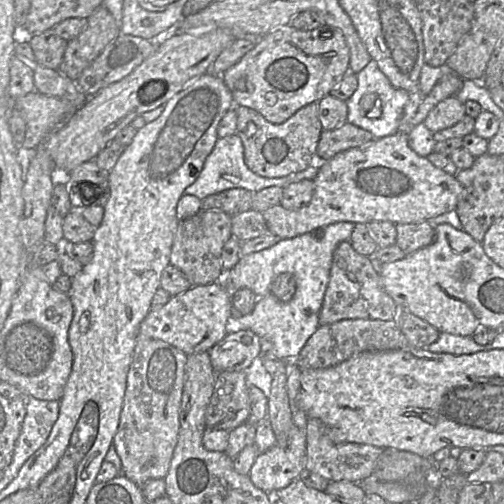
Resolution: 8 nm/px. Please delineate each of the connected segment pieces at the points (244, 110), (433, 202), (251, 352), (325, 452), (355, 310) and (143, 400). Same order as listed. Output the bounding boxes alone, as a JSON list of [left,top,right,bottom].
[[231,102,323,178],[262,73,465,239],[208,330,262,372],[306,418,383,483],[319,241,399,326],[112,335,188,490]]

